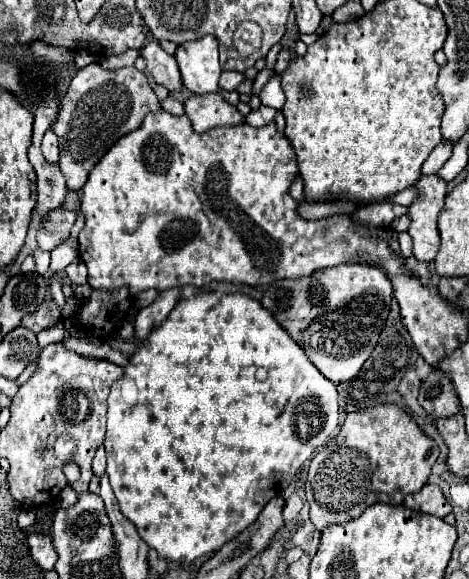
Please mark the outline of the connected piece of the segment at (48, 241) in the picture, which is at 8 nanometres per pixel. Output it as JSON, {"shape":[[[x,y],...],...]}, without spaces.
{"shape":[[[62,208],[62,212],[52,212],[50,220],[44,220],[42,228],[38,230],[38,246],[46,252],[58,248],[62,242],[70,238],[70,230],[76,222],[76,214],[68,208]]]}

